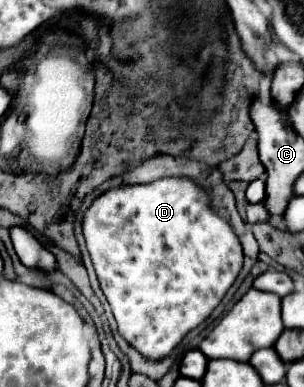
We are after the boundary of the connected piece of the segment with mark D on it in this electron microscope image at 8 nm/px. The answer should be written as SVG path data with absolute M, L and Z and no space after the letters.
M167 177L149 185L123 185L97 197L85 211L83 235L101 289L123 339L145 359L163 361L221 303L243 267L243 249L231 227L211 211L209 197L193 181Z

